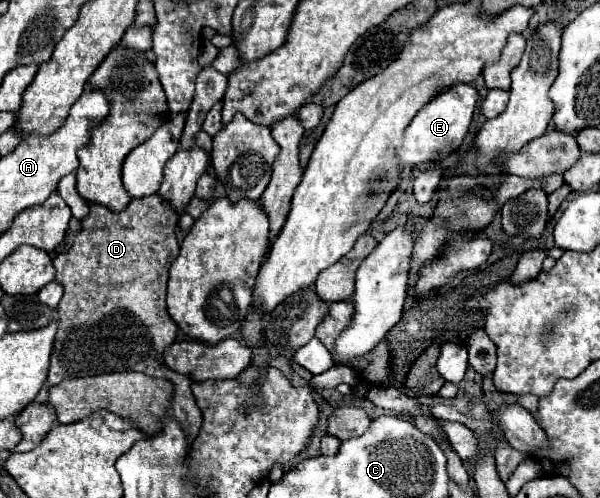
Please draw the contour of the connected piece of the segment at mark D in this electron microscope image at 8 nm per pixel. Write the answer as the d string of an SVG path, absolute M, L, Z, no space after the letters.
M159 194L131 200L129 206L121 212L113 212L97 202L89 202L89 206L91 210L81 220L83 228L75 236L71 250L53 258L53 266L57 270L55 280L63 284L65 294L57 306L59 330L55 336L47 380L55 386L57 382L63 382L67 378L83 378L111 372L143 372L153 378L171 380L175 386L171 402L173 416L175 420L179 420L181 428L185 430L187 442L191 444L197 438L199 426L203 422L201 410L197 408L191 394L191 380L187 376L175 374L163 364L163 350L173 344L177 336L177 324L171 320L165 306L169 266L179 256L179 244L175 236L177 214L171 212L171 206L167 206L167 202L163 202Z

